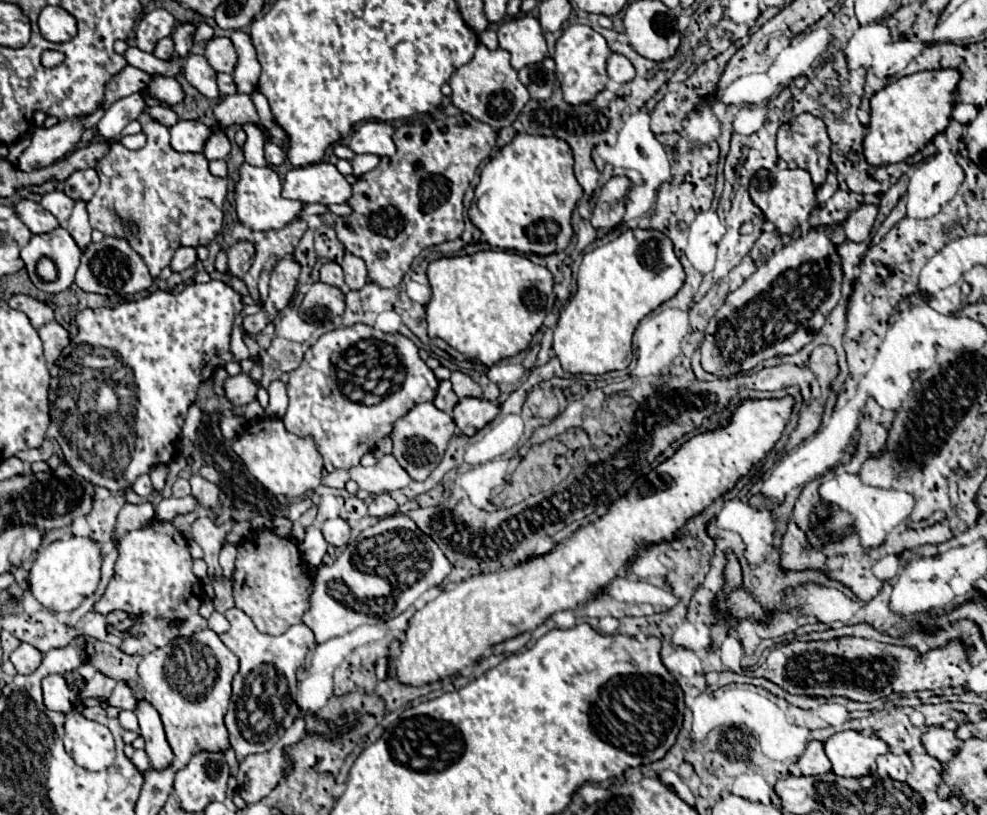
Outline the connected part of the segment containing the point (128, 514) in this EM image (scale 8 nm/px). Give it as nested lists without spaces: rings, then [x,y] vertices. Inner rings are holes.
[[[127,503],[119,511],[119,521],[117,521],[117,529],[115,529],[115,537],[113,539],[119,541],[127,531],[151,525],[153,517],[155,517],[155,509],[151,507],[151,503],[141,503],[141,505]]]

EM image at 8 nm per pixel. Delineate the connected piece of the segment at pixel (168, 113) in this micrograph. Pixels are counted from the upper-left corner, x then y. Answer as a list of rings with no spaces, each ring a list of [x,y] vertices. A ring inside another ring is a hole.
[[[165,105],[149,107],[149,115],[151,115],[153,119],[161,121],[161,123],[167,125],[167,127],[173,127],[173,125],[177,123],[177,119],[179,119],[179,117],[173,113],[173,109],[171,109],[171,107],[165,107]]]

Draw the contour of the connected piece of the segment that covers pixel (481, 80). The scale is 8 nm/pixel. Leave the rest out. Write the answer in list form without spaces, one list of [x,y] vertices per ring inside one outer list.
[[[485,45],[477,47],[469,63],[457,67],[457,71],[449,79],[449,85],[453,89],[451,93],[453,105],[469,113],[477,121],[491,125],[495,131],[511,125],[517,119],[523,105],[529,101],[527,89],[517,79],[517,71],[509,65],[509,53],[505,53],[503,49],[491,51]]]

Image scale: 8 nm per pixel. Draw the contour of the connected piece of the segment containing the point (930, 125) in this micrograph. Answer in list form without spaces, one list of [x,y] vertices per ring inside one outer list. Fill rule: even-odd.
[[[957,69],[919,71],[883,87],[871,97],[871,121],[865,127],[863,153],[869,165],[899,163],[921,151],[951,121],[953,93],[961,75]]]

